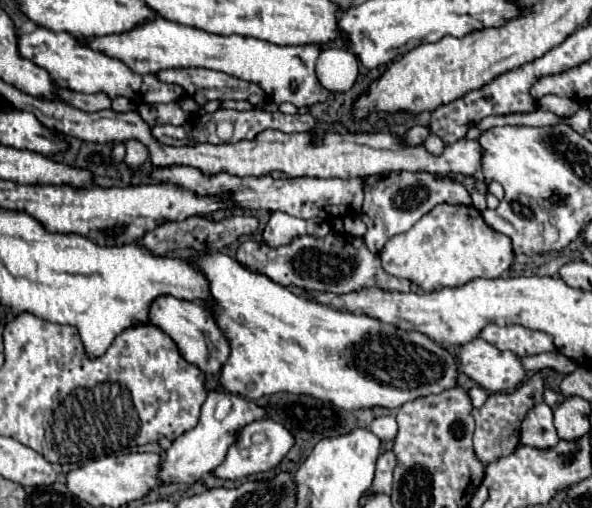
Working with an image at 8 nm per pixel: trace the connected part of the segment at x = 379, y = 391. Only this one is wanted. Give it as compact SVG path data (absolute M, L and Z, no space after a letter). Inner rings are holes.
M221 252L191 260L209 278L211 294L215 298L215 304L209 306L209 310L231 344L231 356L219 378L219 384L231 394L239 394L249 400L277 392L309 394L343 410L359 410L375 406L399 408L409 400L439 394L457 386L457 356L435 344L425 334L405 332L365 314L339 312L335 308L311 302L309 298L287 290L263 274L249 272L237 260Z

